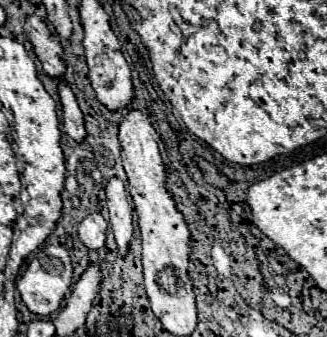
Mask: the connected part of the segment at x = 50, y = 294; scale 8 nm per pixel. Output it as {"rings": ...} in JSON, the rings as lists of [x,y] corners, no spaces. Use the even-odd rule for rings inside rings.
{"rings":[[[45,245],[29,255],[27,269],[21,275],[21,279],[17,281],[17,289],[21,293],[23,303],[27,305],[27,309],[31,313],[47,317],[47,315],[57,311],[57,307],[61,305],[71,283],[73,283],[73,267],[71,267],[69,253],[59,245]]]}

